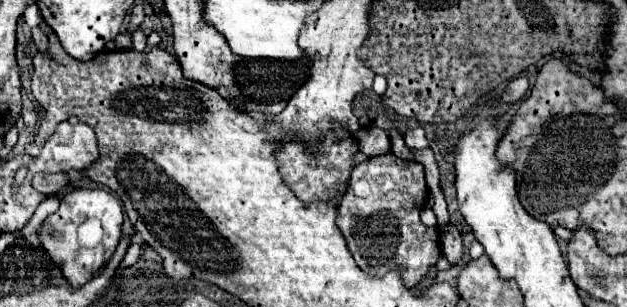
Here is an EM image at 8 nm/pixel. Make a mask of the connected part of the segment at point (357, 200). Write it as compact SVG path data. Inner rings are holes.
M393 152L373 156L357 164L351 172L349 188L339 202L339 228L347 240L349 252L353 254L355 262L375 276L383 276L385 272L399 268L405 286L413 288L441 256L437 228L427 228L419 220L419 212L427 206L427 200L429 200L429 188L425 184L421 164L401 160Z

